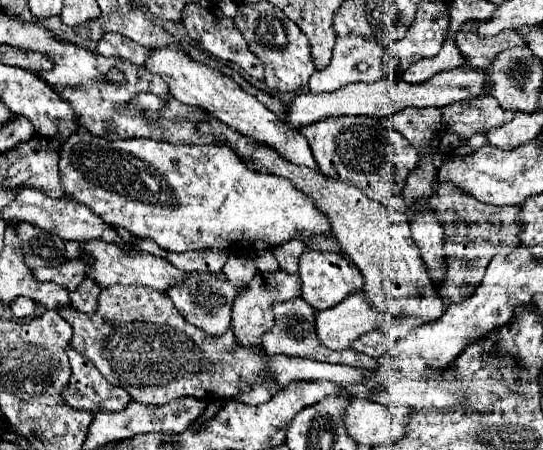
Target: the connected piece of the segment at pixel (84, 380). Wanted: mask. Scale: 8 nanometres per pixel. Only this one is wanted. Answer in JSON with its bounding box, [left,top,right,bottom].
[63,347,133,413]

